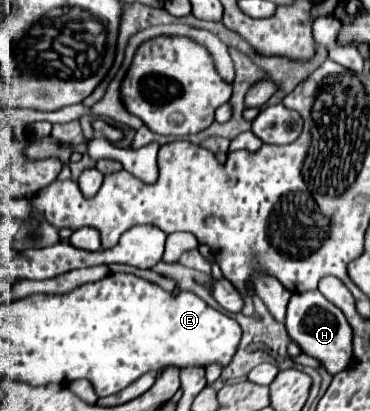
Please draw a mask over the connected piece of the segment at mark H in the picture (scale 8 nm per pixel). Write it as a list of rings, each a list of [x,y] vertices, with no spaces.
[[[319,291],[291,295],[285,327],[289,337],[299,343],[303,353],[317,357],[331,375],[343,371],[353,357],[353,327],[347,323],[347,317],[339,311],[339,307],[329,303],[329,299],[325,299]]]

